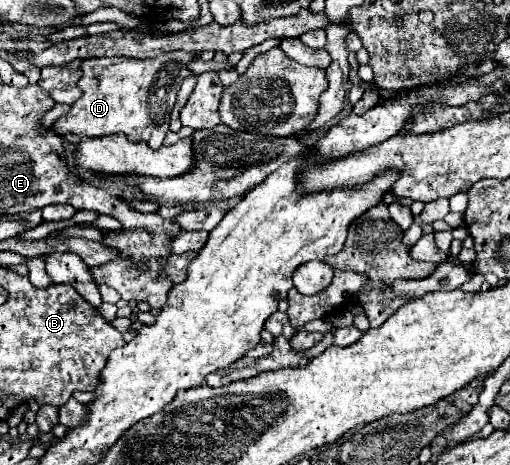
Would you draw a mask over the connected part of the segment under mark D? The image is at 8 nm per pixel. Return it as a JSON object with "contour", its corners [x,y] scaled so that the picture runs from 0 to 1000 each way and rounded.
{"contour":[[[333,108],[310,125],[263,129],[263,125],[169,125],[161,129],[161,168],[153,189],[161,206],[141,224],[129,254],[106,262],[106,280],[125,288],[137,310],[161,297],[212,292],[239,284],[251,301],[282,301],[294,318],[314,318],[325,284],[345,202],[361,168],[376,163],[369,138],[384,125],[384,112]]]}

